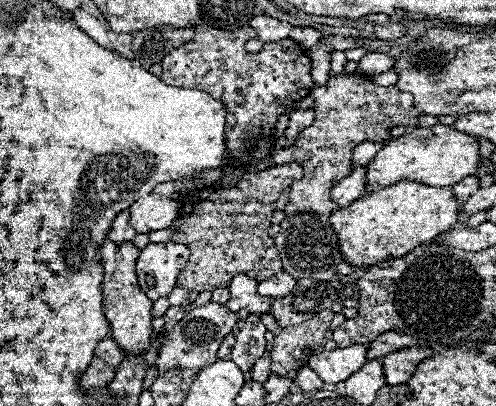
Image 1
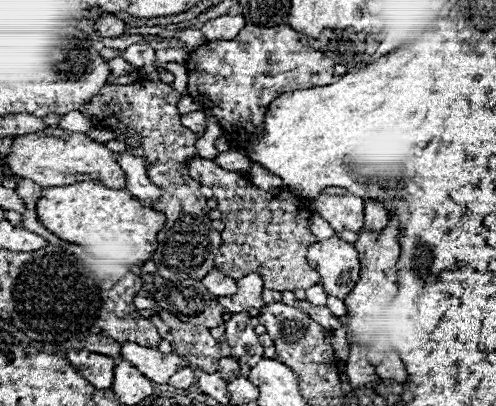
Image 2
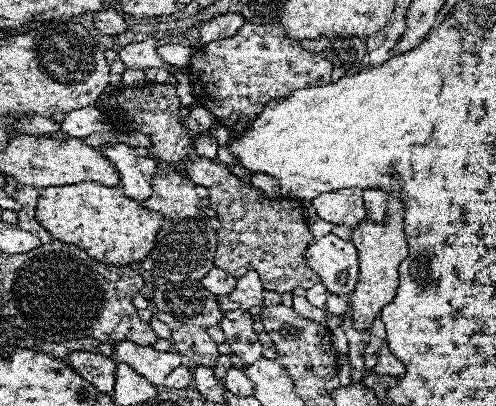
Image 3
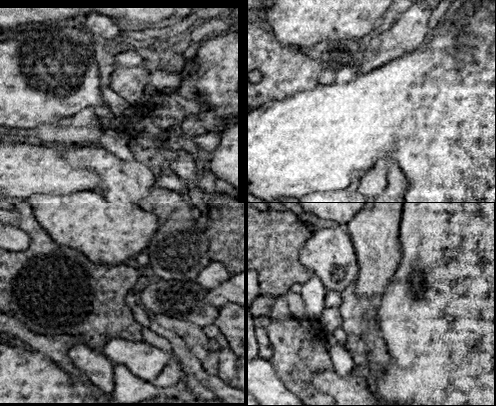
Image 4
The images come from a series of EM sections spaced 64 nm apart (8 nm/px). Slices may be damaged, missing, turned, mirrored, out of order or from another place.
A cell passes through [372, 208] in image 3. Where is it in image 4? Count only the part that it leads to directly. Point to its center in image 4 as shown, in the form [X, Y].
[375, 179]

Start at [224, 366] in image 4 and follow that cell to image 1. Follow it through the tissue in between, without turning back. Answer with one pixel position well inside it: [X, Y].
[250, 398]

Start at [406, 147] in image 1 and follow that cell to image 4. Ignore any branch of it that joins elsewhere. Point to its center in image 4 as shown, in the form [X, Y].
[17, 171]

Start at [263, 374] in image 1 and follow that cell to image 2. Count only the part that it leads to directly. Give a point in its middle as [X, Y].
[230, 368]

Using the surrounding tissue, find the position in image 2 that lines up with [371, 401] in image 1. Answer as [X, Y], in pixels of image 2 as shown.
[124, 401]

